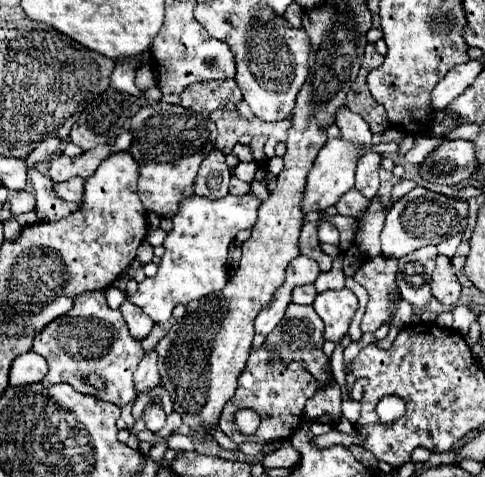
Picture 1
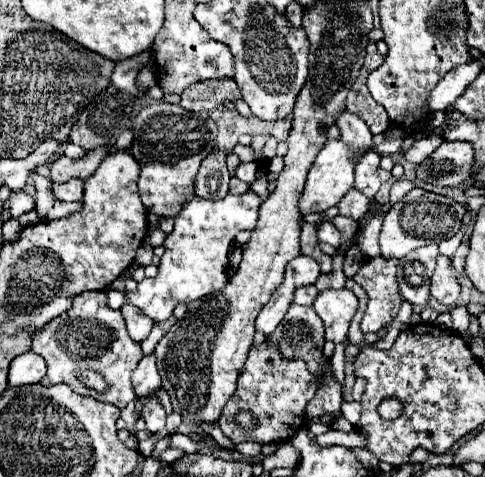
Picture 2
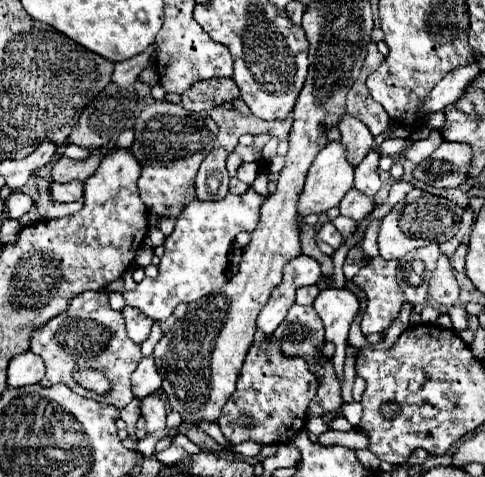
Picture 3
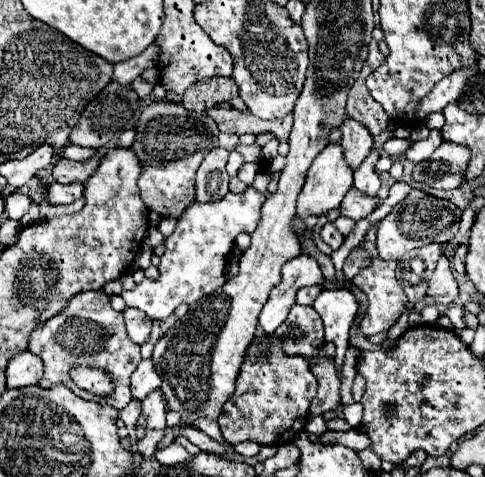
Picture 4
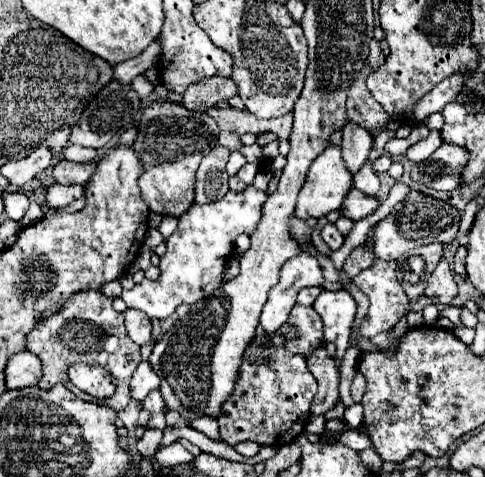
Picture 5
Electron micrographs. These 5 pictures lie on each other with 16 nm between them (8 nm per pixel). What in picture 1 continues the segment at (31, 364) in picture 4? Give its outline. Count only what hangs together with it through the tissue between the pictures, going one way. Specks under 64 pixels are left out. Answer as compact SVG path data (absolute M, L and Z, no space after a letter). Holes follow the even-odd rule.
M26 352L16 356L10 368L10 386L26 386L32 382L40 382L48 372L46 360L36 352Z

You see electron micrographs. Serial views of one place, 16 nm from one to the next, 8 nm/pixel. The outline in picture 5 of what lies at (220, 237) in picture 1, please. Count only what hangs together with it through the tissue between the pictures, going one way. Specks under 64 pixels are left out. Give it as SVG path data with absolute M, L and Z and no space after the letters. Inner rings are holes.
M252 184L242 192L228 192L222 200L212 204L192 204L188 212L180 216L176 232L166 240L166 254L160 258L160 278L156 282L142 280L132 290L122 290L120 298L128 308L146 312L150 318L164 320L180 304L194 304L222 286L222 270L228 256L234 252L236 238L240 234L252 234L262 218L262 206L268 194L256 190Z

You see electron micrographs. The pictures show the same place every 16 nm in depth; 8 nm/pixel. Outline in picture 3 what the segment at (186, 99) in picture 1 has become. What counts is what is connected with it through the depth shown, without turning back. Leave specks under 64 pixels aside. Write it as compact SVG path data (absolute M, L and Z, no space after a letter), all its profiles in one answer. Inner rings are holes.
M232 78L200 80L182 94L182 106L192 112L206 112L206 110L216 108L224 102L230 102L232 98L238 98L238 96L240 96L240 92Z

